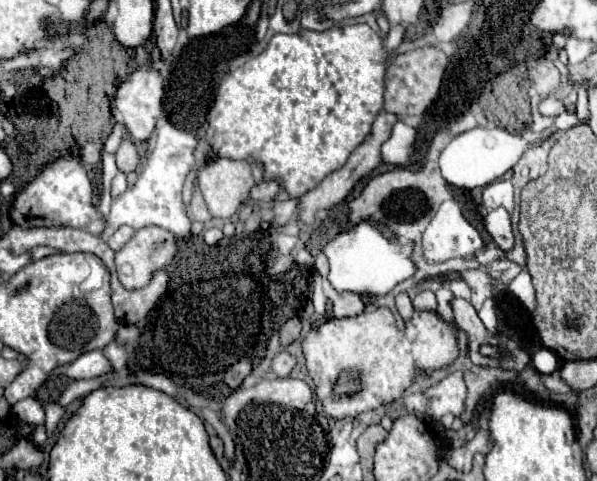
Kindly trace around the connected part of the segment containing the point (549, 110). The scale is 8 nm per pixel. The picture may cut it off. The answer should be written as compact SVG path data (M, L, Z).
M550 95L550 97L546 97L546 99L540 101L538 111L540 111L542 115L546 115L546 117L556 117L556 115L560 115L560 113L564 111L564 105L562 105L562 101L560 101L558 97Z

